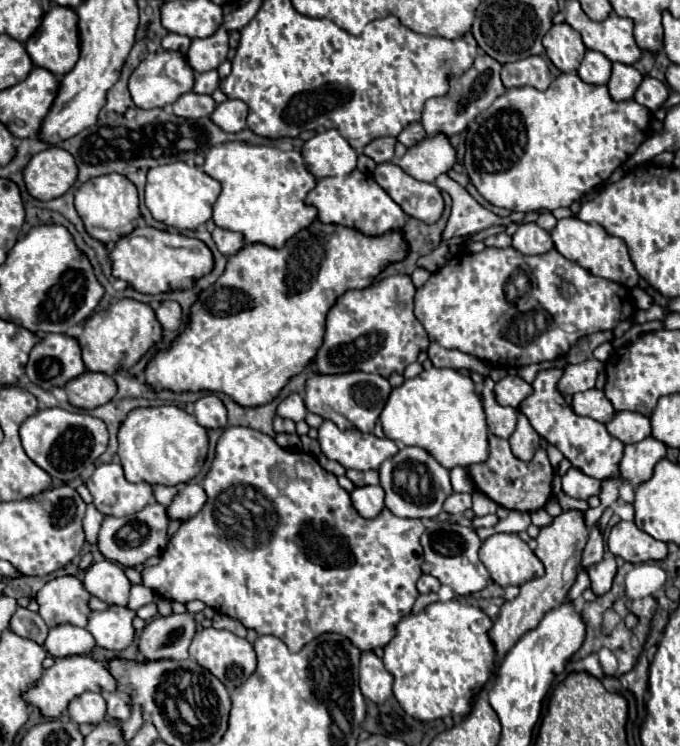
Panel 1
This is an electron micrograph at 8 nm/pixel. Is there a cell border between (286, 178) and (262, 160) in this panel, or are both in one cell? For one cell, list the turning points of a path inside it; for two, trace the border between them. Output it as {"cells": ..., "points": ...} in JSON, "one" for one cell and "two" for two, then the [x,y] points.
{"cells":"one","points":[[270,173]]}

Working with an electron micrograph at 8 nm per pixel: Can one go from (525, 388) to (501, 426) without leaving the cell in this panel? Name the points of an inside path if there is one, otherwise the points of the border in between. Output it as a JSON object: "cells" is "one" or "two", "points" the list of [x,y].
{"cells":"two","points":[[496,383],[494,390],[497,396],[497,401],[499,401],[501,405],[509,406],[510,408],[518,408]]}

